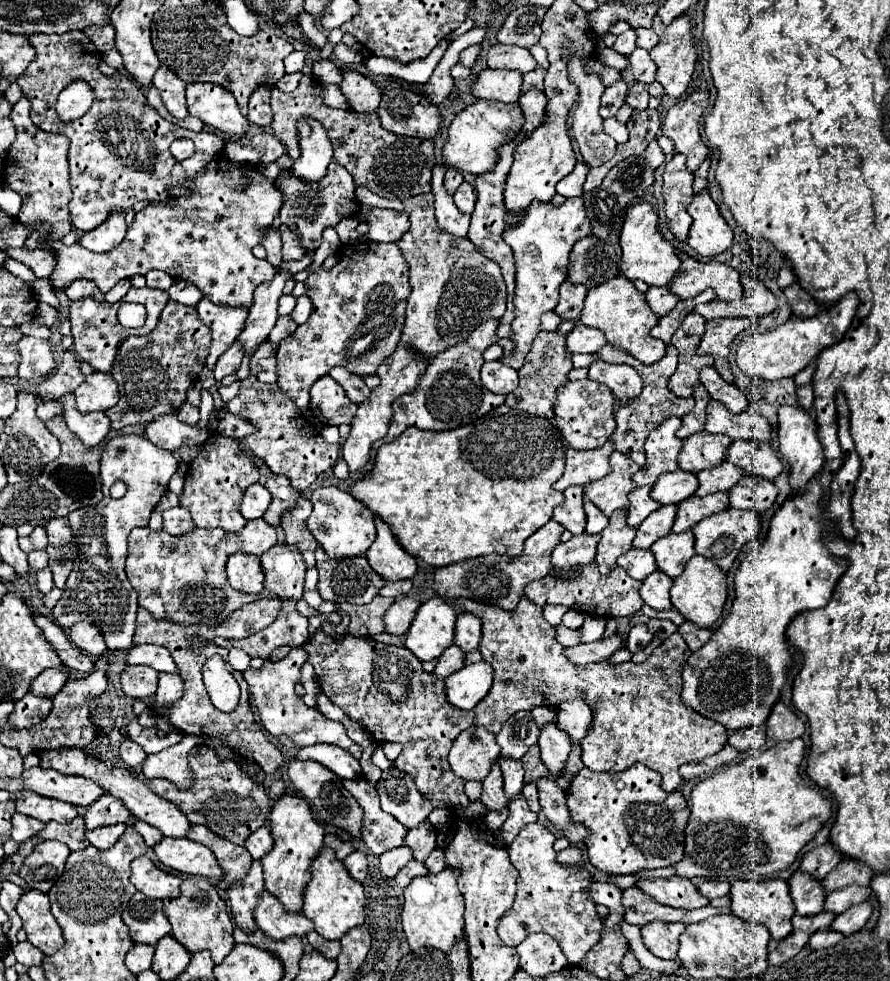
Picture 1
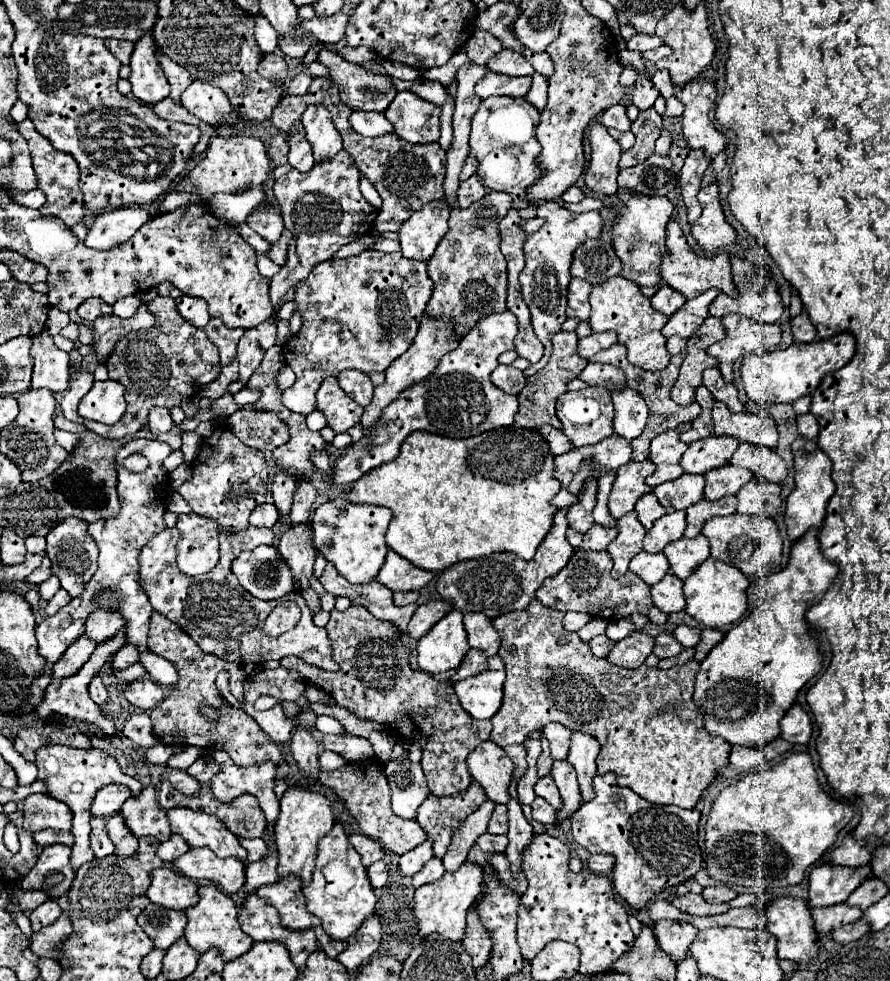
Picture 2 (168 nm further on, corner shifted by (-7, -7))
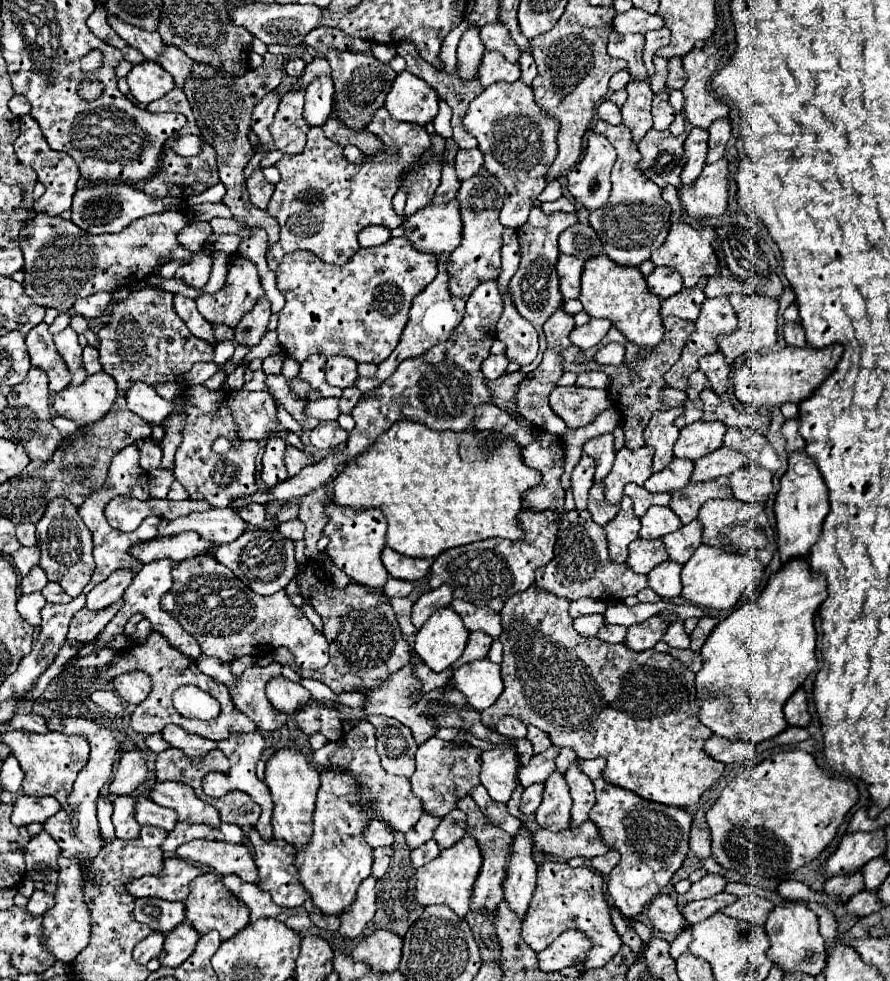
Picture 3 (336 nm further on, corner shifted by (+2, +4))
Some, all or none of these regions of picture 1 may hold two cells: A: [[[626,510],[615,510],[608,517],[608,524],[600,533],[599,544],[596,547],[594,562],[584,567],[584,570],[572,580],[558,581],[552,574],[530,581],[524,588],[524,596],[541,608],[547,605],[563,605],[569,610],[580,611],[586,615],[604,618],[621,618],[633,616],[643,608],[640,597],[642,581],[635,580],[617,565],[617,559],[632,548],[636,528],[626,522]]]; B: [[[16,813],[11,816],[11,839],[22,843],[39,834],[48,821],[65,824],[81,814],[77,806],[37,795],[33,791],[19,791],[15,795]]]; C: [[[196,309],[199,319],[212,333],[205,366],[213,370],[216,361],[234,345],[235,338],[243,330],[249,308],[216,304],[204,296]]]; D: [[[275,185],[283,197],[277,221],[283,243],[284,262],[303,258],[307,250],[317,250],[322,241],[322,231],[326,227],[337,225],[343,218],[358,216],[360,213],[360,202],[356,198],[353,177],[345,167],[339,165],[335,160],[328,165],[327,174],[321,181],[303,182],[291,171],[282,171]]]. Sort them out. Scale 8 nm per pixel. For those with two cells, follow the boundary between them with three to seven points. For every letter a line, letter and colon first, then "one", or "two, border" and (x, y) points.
A: two, border (594, 562), (601, 573), (605, 573), (615, 566), (617, 567)
B: two, border (16, 812), (32, 816), (46, 823)
C: one
D: two, border (279, 224), (286, 224), (296, 234), (300, 244), (306, 250)

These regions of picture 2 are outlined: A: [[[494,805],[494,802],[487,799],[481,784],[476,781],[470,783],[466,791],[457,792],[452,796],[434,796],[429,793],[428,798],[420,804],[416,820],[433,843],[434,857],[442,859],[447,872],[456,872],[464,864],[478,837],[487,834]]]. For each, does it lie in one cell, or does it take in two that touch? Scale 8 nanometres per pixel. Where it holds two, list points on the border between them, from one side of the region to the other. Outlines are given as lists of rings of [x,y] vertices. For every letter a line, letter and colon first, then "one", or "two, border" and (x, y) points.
A: two, border (486, 798), (453, 830), (442, 858)

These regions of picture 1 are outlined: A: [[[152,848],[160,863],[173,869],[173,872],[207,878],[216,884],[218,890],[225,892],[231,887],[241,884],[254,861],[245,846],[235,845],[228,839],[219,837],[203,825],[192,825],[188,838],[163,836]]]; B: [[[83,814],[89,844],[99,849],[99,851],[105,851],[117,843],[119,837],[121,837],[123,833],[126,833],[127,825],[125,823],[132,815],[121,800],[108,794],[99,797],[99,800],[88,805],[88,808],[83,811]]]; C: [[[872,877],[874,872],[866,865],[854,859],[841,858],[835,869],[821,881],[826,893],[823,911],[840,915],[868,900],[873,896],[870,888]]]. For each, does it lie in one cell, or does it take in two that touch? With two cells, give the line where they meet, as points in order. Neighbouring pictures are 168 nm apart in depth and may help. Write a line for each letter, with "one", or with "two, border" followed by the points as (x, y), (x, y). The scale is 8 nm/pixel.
A: two, border (187, 838), (204, 844), (216, 859), (222, 874), (215, 883)
B: two, border (124, 823), (103, 825), (86, 831)
C: two, border (869, 887), (853, 883), (826, 894)

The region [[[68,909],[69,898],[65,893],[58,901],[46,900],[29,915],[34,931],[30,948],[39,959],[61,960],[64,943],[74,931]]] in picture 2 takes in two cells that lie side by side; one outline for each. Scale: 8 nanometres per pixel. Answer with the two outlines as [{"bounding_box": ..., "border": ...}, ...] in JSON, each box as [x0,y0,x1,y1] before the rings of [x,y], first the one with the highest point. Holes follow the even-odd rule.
[{"bounding_box":[30,893,74,960],"border":[[[67,893],[61,896],[58,900],[58,905],[62,910],[58,920],[32,935],[30,948],[35,956],[39,956],[39,959],[61,960],[65,947],[64,943],[71,938],[71,933],[74,931],[68,911],[69,898]]]},{"bounding_box":[29,899,62,933],"border":[[[54,899],[46,900],[29,915],[32,931],[36,933],[41,931],[45,926],[54,924],[61,914],[62,910],[60,905],[58,905],[58,901]]]}]

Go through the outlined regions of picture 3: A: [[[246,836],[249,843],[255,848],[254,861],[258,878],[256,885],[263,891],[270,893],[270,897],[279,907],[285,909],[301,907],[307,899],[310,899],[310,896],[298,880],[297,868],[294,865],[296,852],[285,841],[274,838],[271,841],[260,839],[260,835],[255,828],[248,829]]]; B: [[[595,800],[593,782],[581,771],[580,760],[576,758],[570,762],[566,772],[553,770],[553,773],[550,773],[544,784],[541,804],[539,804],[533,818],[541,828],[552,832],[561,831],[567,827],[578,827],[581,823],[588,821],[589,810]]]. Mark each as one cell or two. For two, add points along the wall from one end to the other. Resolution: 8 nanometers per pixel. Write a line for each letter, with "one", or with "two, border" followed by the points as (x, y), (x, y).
A: one
B: two, border (565, 772), (564, 779), (568, 785), (571, 800), (569, 812), (570, 826)

